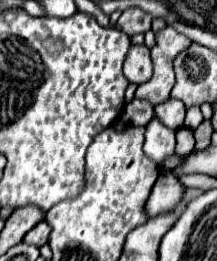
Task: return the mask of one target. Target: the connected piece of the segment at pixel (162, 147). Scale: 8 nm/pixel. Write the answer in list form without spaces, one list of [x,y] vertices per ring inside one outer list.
[[[157,117],[151,119],[145,131],[143,151],[151,161],[163,165],[167,157],[175,155],[175,131],[167,129]]]

